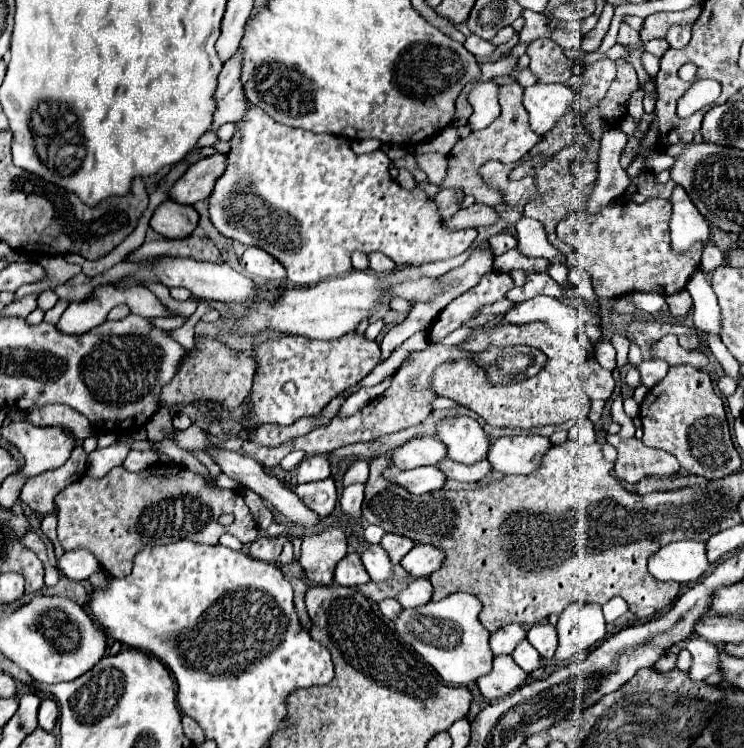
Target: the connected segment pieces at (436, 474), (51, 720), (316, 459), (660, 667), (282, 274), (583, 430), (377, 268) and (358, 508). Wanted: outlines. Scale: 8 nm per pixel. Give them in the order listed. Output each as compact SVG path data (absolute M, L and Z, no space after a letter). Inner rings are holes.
M426 466L426 468L412 468L404 470L392 476L392 482L404 486L412 494L426 494L444 488L446 474L438 466Z
M44 698L42 704L40 704L40 710L38 710L38 724L40 724L40 728L46 730L46 732L52 732L56 722L58 722L58 714L60 712L58 712L56 700Z
M324 454L304 458L302 464L298 466L298 482L326 480L326 478L330 478L330 474L332 474L330 462L328 462L328 456L324 456Z
M680 646L668 648L668 650L660 656L660 660L656 662L654 670L656 670L656 672L670 672L670 670L674 670L674 668L676 668L676 660L678 660L678 652L680 652Z
M248 248L242 254L242 266L246 272L250 272L252 276L258 278L266 278L266 280L284 280L286 278L286 270L282 268L282 264L278 264L278 260L274 260L268 252L260 250L260 248Z
M590 418L576 420L574 426L570 428L570 438L586 442L586 444L594 444L596 442L596 434L594 434L594 424L590 422Z
M370 254L370 270L372 272L390 272L396 268L396 264L388 258L388 256L382 256L382 254Z
M352 484L352 486L346 486L342 490L340 508L342 508L342 512L348 518L360 520L360 516L362 516L362 502L364 502L364 484Z

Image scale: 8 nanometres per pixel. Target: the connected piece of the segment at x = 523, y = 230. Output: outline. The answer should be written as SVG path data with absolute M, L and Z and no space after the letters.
M522 216L516 224L516 232L518 232L518 246L516 250L528 258L548 258L552 264L560 264L566 262L566 256L548 242L546 230L538 220L526 218Z

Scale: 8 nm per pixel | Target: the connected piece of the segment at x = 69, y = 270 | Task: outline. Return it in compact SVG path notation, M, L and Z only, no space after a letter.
M54 256L54 258L42 258L40 264L46 270L46 278L40 280L38 284L26 284L16 292L16 299L20 300L22 296L30 296L30 294L40 294L44 290L54 290L62 284L66 284L72 276L80 274L82 268L78 264L68 264L62 256Z

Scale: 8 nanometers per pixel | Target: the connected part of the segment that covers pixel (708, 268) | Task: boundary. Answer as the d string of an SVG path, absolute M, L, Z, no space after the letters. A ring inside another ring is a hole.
M711 245L704 248L701 261L700 268L705 272L712 272L718 266L721 266L725 260L719 260L719 252L717 249L712 249Z

